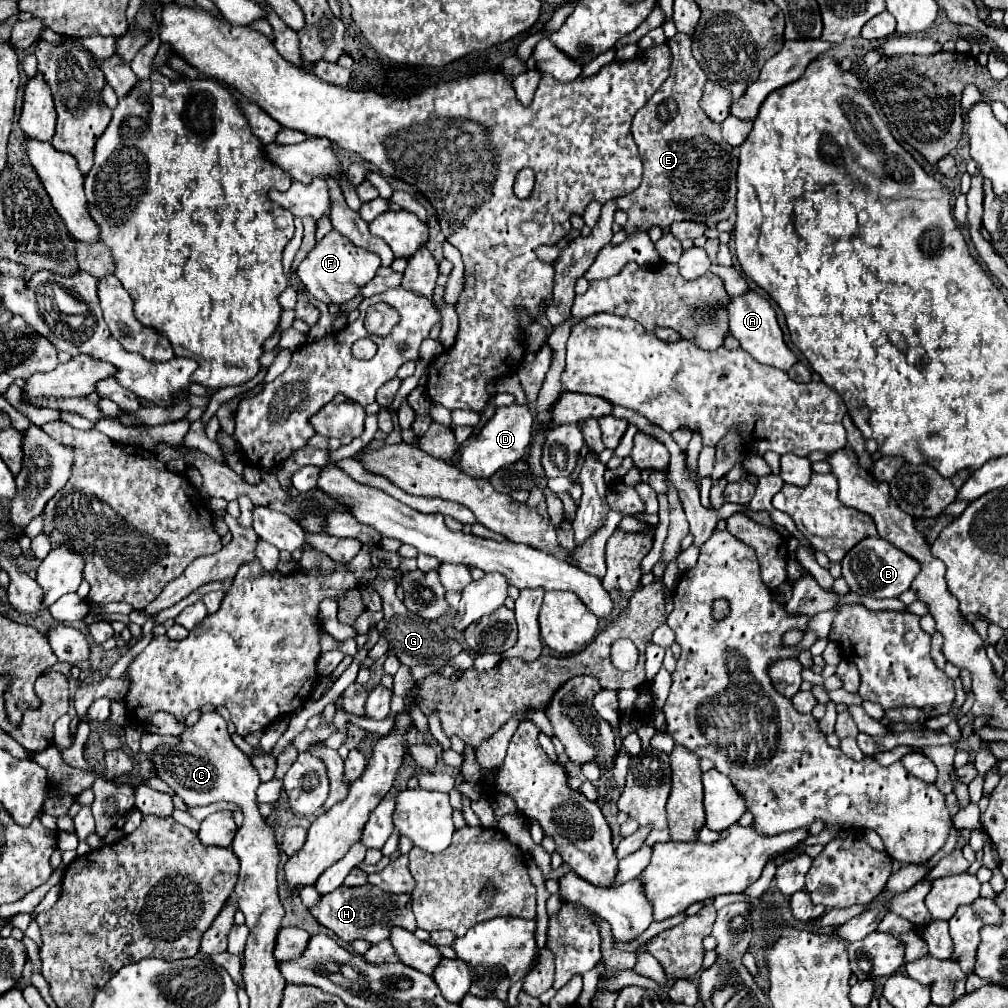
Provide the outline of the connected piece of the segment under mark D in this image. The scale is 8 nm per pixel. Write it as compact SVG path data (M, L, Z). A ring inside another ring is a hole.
M505 405L499 407L497 413L489 419L483 431L477 437L469 437L463 445L459 445L459 471L471 477L485 477L489 479L499 469L521 461L531 445L535 415L527 405Z

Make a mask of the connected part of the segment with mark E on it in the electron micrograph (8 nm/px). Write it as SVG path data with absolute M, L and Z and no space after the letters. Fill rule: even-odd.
M677 33L675 39L667 41L673 63L671 63L671 75L669 79L657 89L657 93L641 107L631 125L631 135L639 147L641 159L643 159L643 181L637 187L637 191L629 193L627 197L615 199L619 209L623 209L629 219L625 223L627 235L635 231L649 231L651 227L669 227L675 221L695 221L703 223L707 227L715 227L719 221L731 219L735 213L735 193L737 193L737 165L739 159L733 155L733 147L721 137L721 125L713 123L705 111L701 111L699 99L703 95L703 87L707 81L707 75L697 65L693 53L691 53L691 39L687 35Z

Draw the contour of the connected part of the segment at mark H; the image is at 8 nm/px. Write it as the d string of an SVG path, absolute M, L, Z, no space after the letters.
M339 887L333 893L321 897L321 903L311 909L313 917L327 929L331 929L337 937L351 943L355 939L365 939L369 943L379 943L389 939L393 927L405 927L407 931L415 931L415 915L411 909L411 893L385 893L379 887Z

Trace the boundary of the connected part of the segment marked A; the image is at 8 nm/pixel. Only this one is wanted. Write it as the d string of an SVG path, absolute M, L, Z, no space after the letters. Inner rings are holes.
M749 291L743 297L733 297L733 303L729 303L729 327L731 335L739 339L741 349L745 349L757 361L777 367L781 371L789 371L797 363L797 357L789 351L789 347L783 341L783 331L779 329L773 307L765 297L757 295L755 291Z

